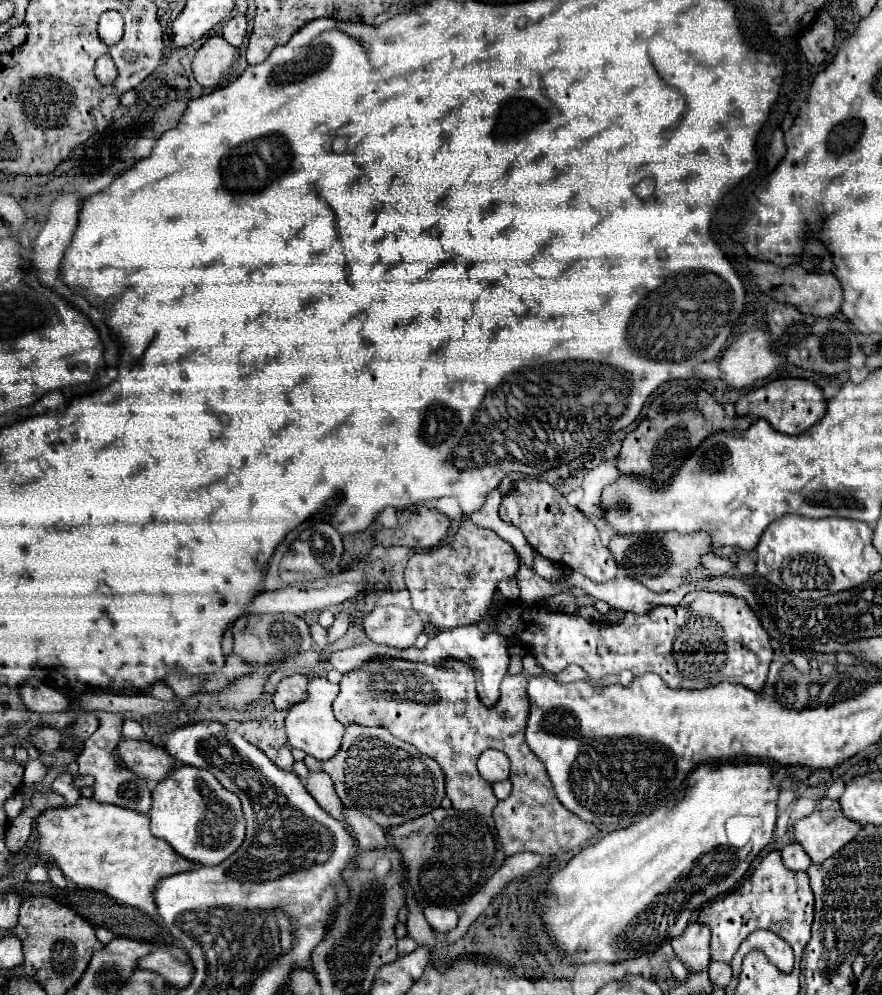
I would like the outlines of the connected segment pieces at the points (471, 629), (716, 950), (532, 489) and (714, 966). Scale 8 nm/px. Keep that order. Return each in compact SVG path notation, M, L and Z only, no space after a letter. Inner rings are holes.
M485 618L485 620L469 624L469 626L443 630L443 632L439 632L439 636L433 636L429 640L427 648L423 648L423 650L409 648L409 660L431 660L431 664L435 664L435 666L443 666L447 658L469 662L469 666L473 670L477 670L477 680L475 682L477 682L479 700L487 708L493 708L497 704L497 700L499 700L499 684L501 684L503 676L507 674L509 656L507 656L507 640L505 640L505 636L493 632L491 628L493 628L493 620Z
M771 850L759 866L747 876L733 892L721 896L699 910L699 922L711 930L711 960L731 962L741 942L759 928L775 932L779 938L789 942L795 950L797 964L803 948L811 938L813 922L813 890L809 886L807 872L793 872L783 868L779 850Z
M539 480L517 482L509 490L509 494L502 497L499 511L500 518L517 526L527 538L527 542L547 560L565 564L593 582L609 582L615 578L617 562L609 548L601 542L601 534L595 526L595 520L571 506L567 498L551 484Z
M711 962L709 964L709 976L711 978L731 978L731 966L721 964L721 962Z

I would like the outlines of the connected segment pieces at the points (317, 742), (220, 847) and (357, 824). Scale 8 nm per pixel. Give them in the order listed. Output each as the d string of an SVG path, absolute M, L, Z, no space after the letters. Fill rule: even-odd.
M323 676L313 678L309 682L309 696L299 704L293 704L293 708L289 708L285 718L285 728L287 728L287 738L291 748L299 748L317 760L329 760L337 754L345 734L345 726L335 720L331 710L331 702L337 698L337 694L339 694L339 686L331 684Z
M179 766L159 782L153 790L149 818L155 838L163 838L179 856L201 866L221 864L245 840L245 818L237 794L225 790L221 782L203 768Z
M345 808L345 816L357 834L357 844L361 850L381 850L389 844L383 828L373 824L373 820L369 820L363 812Z

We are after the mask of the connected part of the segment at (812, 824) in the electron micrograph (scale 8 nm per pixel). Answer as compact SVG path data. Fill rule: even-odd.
M831 804L829 816L813 812L811 816L793 822L795 840L809 854L813 864L821 864L829 856L837 854L859 832L859 824L845 818L839 804Z

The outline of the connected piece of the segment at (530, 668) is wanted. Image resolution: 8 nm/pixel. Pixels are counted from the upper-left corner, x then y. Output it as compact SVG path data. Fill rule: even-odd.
M527 654L523 658L523 666L525 666L525 674L529 674L529 676L541 676L541 674L545 674L543 668L537 664L537 660L531 654Z

